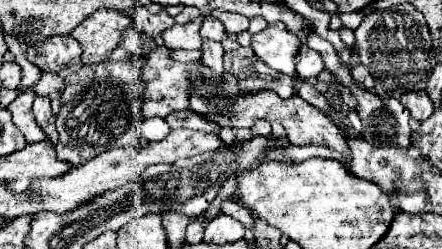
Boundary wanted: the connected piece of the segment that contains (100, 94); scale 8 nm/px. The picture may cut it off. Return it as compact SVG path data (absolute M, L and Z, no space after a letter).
M48 37L42 43L28 47L30 63L42 71L52 71L64 79L62 105L56 115L56 129L60 141L56 145L58 159L82 165L94 159L98 153L118 145L144 145L140 131L142 123L142 97L144 81L142 71L130 61L104 61L102 65L84 65L80 61L82 49L74 37Z

